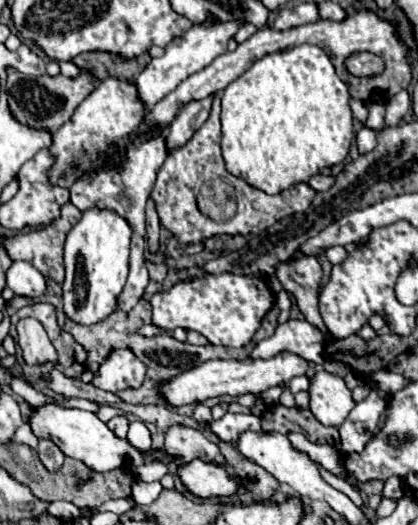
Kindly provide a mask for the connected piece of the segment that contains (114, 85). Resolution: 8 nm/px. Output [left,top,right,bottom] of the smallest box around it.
[49,76,145,188]

